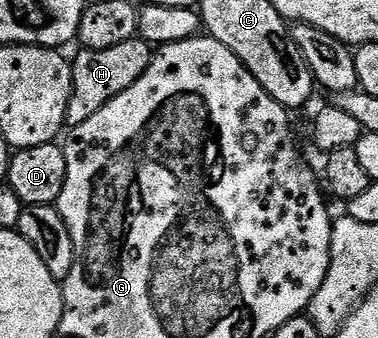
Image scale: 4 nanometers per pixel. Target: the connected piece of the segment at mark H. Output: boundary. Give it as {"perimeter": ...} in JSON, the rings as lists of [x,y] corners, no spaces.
{"perimeter":[[[140,39],[120,42],[120,46],[108,46],[108,50],[79,51],[78,57],[72,60],[72,94],[68,98],[65,127],[67,129],[80,126],[80,122],[88,122],[96,110],[104,110],[112,98],[116,98],[128,86],[132,86],[148,70],[152,55],[151,45]]]}

